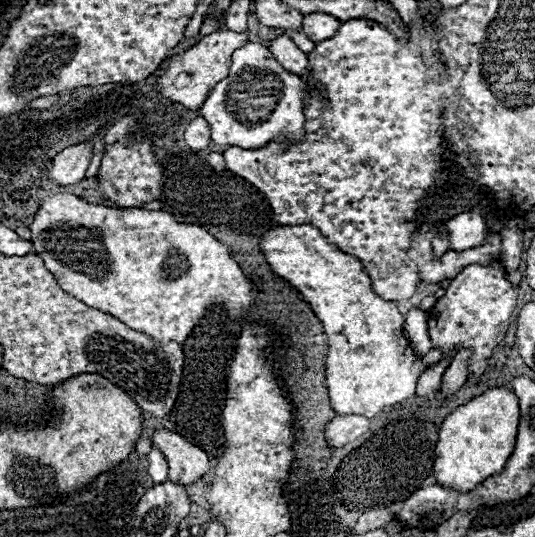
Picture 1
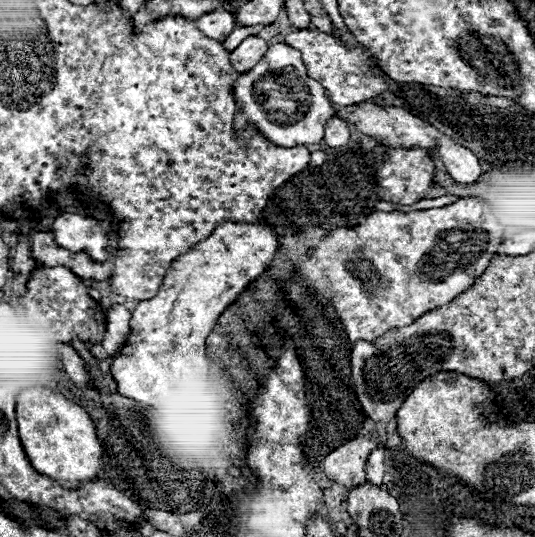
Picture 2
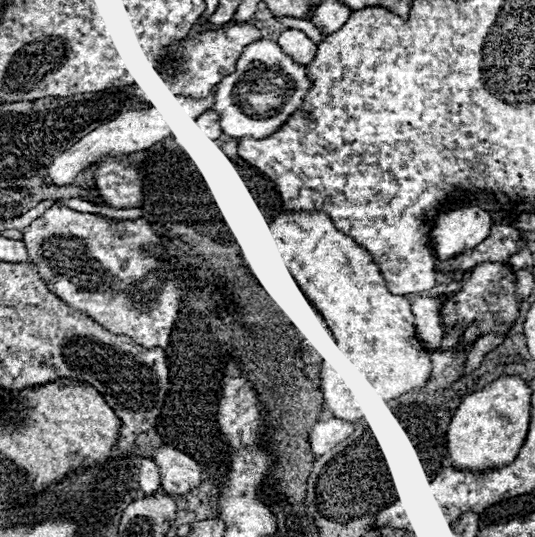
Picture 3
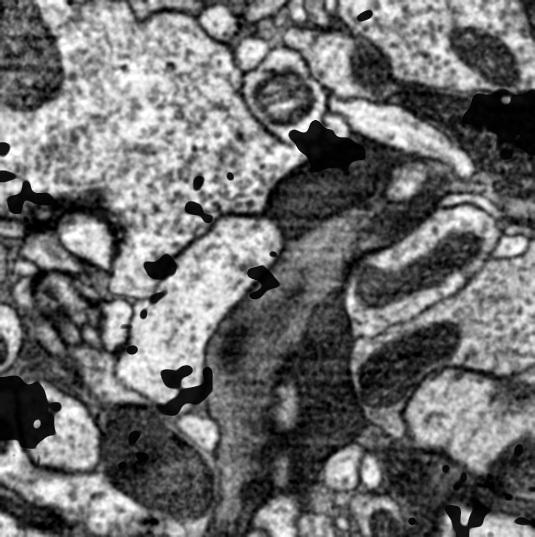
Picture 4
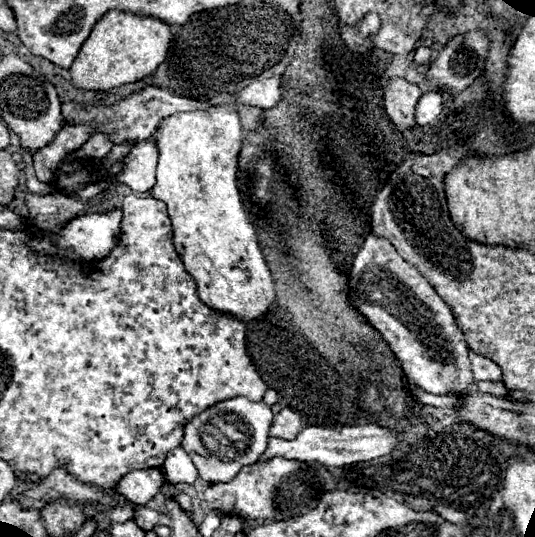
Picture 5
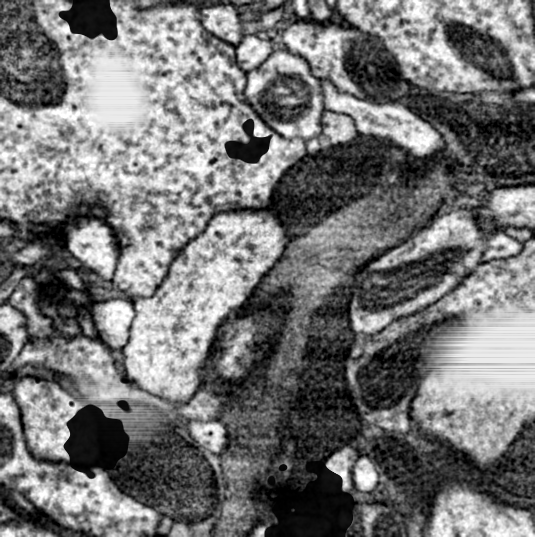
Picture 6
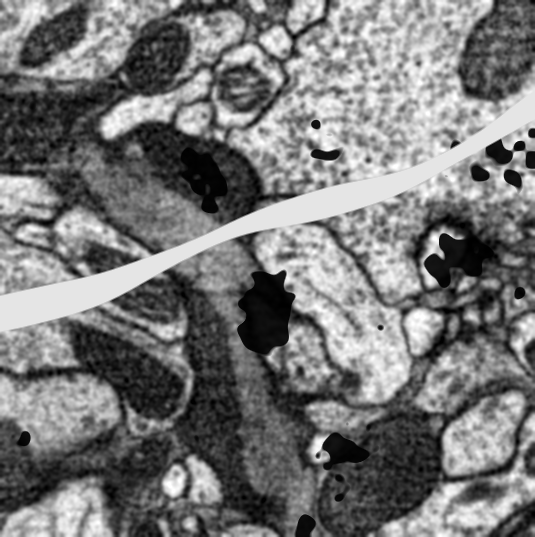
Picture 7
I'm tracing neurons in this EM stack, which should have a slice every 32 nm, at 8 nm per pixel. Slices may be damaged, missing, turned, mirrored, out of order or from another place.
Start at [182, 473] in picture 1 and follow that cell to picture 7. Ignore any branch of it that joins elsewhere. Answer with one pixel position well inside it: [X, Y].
[205, 489]

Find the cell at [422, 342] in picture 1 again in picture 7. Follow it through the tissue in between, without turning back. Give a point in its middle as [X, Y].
[422, 327]

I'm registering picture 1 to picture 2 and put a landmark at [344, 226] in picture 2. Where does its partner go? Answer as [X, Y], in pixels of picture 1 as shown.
[190, 226]

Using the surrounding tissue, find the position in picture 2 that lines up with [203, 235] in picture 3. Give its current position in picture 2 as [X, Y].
[316, 227]

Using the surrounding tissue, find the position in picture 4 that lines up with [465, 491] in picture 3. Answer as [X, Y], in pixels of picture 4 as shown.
[83, 498]

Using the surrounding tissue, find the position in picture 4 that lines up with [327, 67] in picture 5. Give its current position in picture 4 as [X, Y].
[258, 479]

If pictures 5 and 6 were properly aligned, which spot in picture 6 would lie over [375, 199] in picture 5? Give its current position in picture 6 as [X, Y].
[347, 370]

